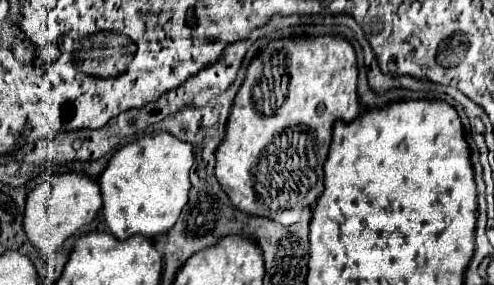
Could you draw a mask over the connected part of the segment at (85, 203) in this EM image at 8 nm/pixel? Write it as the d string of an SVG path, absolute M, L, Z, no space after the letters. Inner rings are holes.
M57 173L49 181L37 185L27 195L23 227L25 227L29 241L39 249L41 257L53 267L55 253L63 247L63 243L69 237L75 235L73 231L81 229L83 225L87 225L95 219L101 205L103 205L101 187L87 173Z

